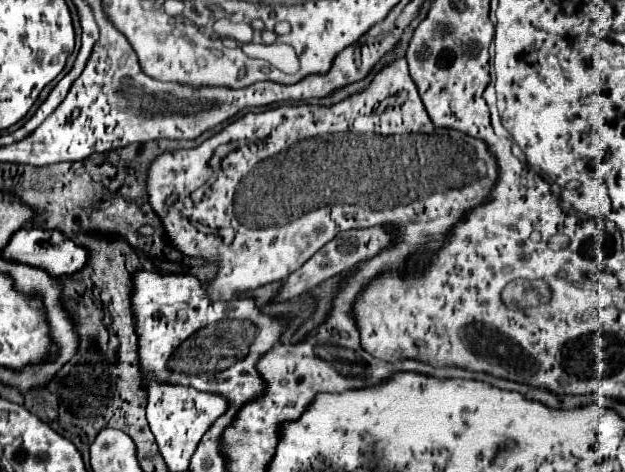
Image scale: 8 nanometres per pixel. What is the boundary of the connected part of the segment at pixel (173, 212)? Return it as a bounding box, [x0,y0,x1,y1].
[149,57,495,431]

